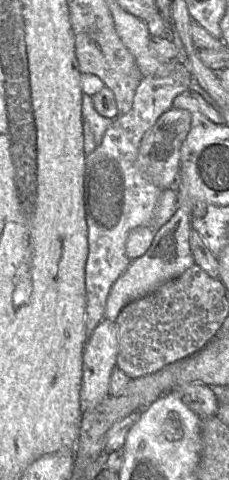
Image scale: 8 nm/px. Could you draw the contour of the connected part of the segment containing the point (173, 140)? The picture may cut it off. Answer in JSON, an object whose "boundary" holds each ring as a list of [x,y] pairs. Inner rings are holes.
{"boundary":[[[171,107],[164,112],[143,136],[138,157],[141,168],[151,182],[163,191],[175,187],[179,174],[181,146],[191,128],[188,111]]]}

